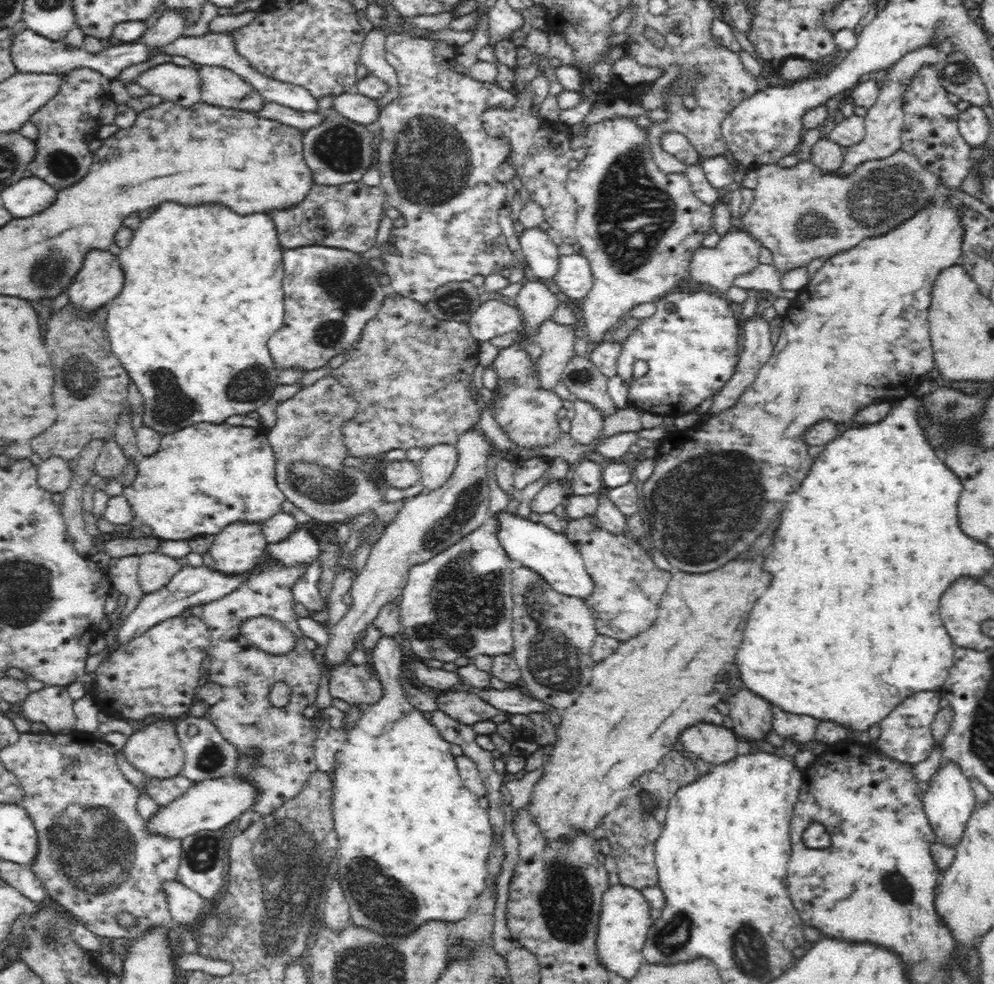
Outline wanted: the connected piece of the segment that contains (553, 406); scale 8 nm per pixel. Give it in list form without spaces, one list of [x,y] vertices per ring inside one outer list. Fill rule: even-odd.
[[[518,343],[498,351],[490,369],[498,373],[498,383],[491,393],[486,393],[493,419],[508,435],[510,442],[520,448],[544,448],[557,442],[560,434],[561,408],[568,403],[554,393],[542,387],[534,360]],[[497,392],[497,393],[496,393]]]

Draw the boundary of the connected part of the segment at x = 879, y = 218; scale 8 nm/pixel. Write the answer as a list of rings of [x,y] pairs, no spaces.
[[[902,149],[889,157],[867,160],[850,169],[847,175],[832,175],[821,171],[812,160],[800,159],[795,166],[764,164],[757,170],[758,184],[752,197],[746,199],[741,225],[763,248],[772,252],[774,266],[778,271],[784,274],[803,268],[818,258],[826,261],[839,252],[858,247],[866,238],[883,236],[924,208],[928,202],[940,199],[936,195],[939,178],[924,168],[913,154]]]

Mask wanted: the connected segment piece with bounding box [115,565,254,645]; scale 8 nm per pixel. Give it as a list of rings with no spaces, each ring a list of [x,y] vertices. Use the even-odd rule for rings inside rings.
[[[183,566],[172,578],[171,581],[160,588],[160,590],[145,594],[136,605],[136,608],[125,619],[121,627],[118,629],[117,642],[122,645],[130,642],[132,638],[142,636],[146,630],[158,624],[161,620],[181,615],[186,608],[193,608],[198,604],[206,604],[213,600],[218,600],[230,592],[234,592],[240,584],[246,582],[246,578],[254,572],[250,569],[239,575],[228,575],[212,567],[199,566],[188,567]]]

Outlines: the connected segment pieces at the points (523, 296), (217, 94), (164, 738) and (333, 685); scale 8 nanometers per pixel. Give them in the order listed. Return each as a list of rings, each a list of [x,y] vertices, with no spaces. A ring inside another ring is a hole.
[[[530,277],[522,282],[520,293],[514,298],[514,304],[522,315],[523,332],[532,336],[533,340],[538,326],[550,319],[559,308],[558,300],[550,289]]]
[[[198,66],[200,98],[206,104],[241,111],[259,111],[265,104],[262,95],[241,76],[223,66]]]
[[[164,720],[152,722],[152,724],[148,724],[142,730],[132,733],[128,737],[128,742],[124,744],[122,753],[136,770],[140,770],[142,774],[149,778],[158,778],[159,780],[180,776],[185,756],[177,736],[175,724],[164,722]]]
[[[348,660],[329,673],[329,691],[333,698],[363,706],[376,704],[382,698],[382,683],[377,672],[366,663],[353,665]]]

